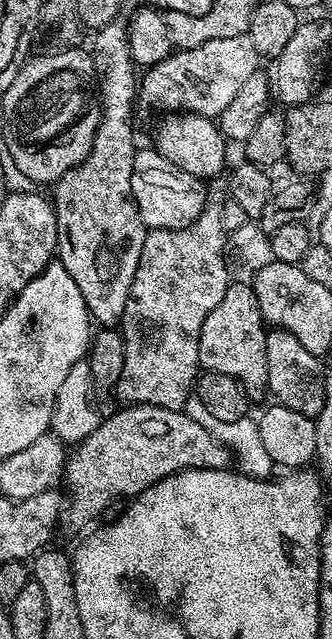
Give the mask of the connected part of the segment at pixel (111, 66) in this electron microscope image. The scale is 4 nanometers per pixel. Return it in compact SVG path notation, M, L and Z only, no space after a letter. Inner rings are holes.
M122 17L93 32L94 72L98 75L98 96L102 98L100 125L88 157L68 169L52 187L52 202L58 214L57 262L68 269L84 296L91 320L102 329L117 328L122 322L148 230L140 221L132 197L132 165L140 150L139 144L134 144L134 107L140 75L132 57L129 32L130 24Z

